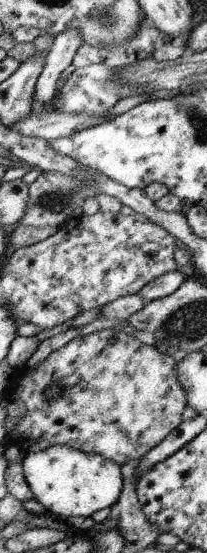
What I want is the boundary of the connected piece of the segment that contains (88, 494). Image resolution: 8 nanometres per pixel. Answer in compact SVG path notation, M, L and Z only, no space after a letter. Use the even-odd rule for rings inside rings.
M66 445L26 453L22 459L22 475L32 499L40 503L51 517L65 521L68 517L89 517L95 511L111 508L122 489L120 466L114 461Z

